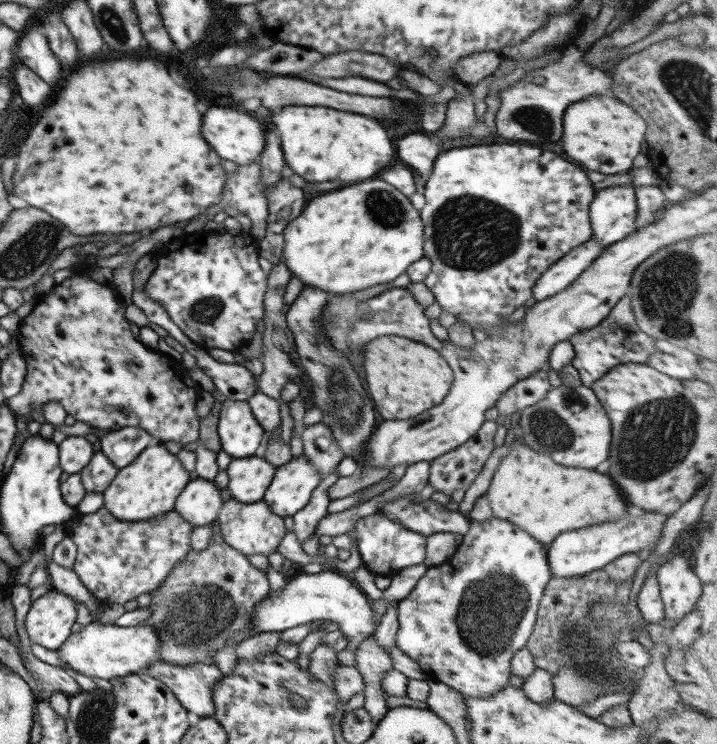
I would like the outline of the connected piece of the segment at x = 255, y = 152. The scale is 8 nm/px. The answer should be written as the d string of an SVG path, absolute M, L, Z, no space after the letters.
M209 108L201 118L201 136L219 158L231 160L237 165L252 163L259 158L264 146L263 130L257 120L229 108Z

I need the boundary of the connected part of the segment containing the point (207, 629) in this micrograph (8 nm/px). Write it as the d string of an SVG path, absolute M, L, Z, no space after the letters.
M216 521L211 524L211 539L207 548L197 551L192 560L186 560L186 556L175 563L175 567L165 577L163 583L157 585L157 589L149 593L150 603L147 608L152 612L141 626L152 626L158 632L160 639L159 662L185 666L195 662L213 665L213 654L227 643L241 642L250 634L250 620L255 604L261 604L269 594L269 586L265 573L249 564L248 559L239 554L237 550L223 543L219 535L219 526Z

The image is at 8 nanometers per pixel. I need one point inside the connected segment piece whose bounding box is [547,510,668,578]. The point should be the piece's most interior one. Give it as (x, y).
(576, 553)

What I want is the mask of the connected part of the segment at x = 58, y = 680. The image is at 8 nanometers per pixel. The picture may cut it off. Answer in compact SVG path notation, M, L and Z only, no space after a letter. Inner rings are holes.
M18 650L19 658L25 668L33 668L30 674L30 682L33 682L33 691L37 691L39 696L37 700L46 698L48 700L50 694L55 691L64 692L67 696L74 695L81 692L77 683L70 677L67 671L57 668L55 666L49 666L45 662L40 662L31 653L27 655L21 655ZM27 660L27 662L23 662Z

